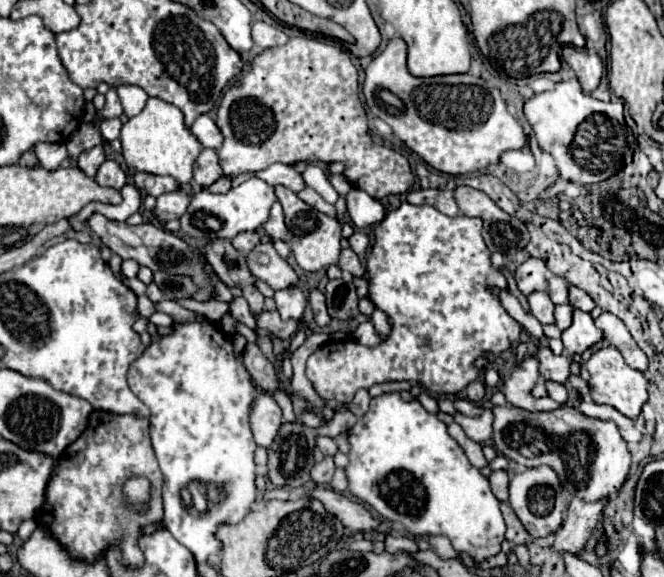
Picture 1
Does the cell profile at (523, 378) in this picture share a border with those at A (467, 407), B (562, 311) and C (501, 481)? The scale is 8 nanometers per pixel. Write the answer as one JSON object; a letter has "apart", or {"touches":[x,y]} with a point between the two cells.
{"A":"apart","B":"apart","C":"apart"}

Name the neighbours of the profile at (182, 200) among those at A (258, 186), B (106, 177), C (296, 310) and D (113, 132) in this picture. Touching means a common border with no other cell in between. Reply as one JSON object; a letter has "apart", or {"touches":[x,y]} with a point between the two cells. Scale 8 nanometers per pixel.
{"A":{"touches":[187,206]},"B":"apart","C":"apart","D":"apart"}

